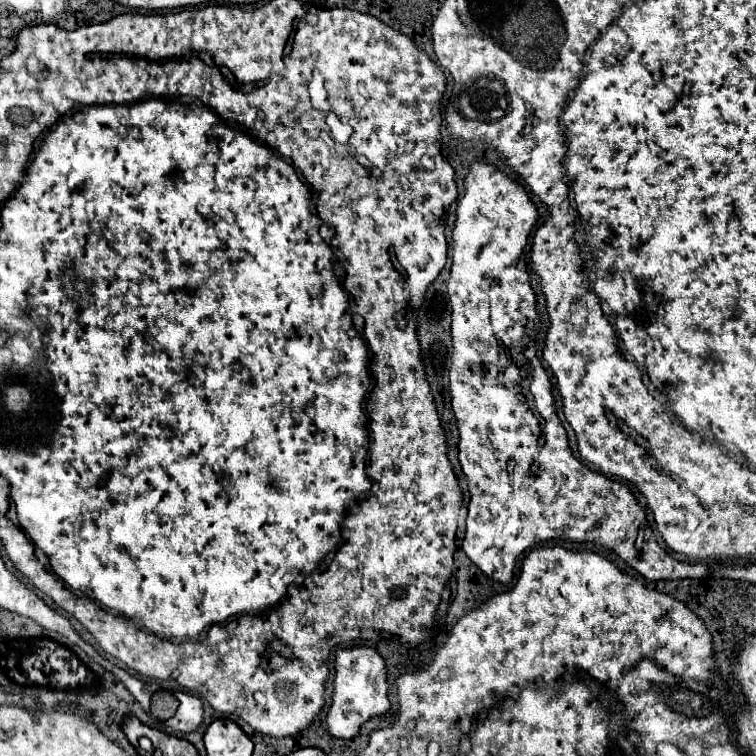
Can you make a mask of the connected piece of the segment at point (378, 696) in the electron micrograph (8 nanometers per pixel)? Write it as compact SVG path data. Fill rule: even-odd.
M351 647L351 649L337 649L335 659L335 691L333 703L327 713L329 733L341 739L353 739L361 725L367 723L371 717L383 715L389 711L389 683L387 683L387 667L383 657L371 647Z

